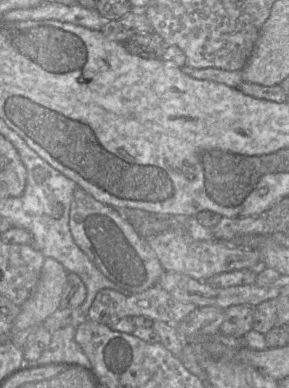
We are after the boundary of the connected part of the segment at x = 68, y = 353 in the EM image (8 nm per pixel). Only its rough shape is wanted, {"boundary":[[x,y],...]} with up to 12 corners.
{"boundary":[[76,324],[52,332],[42,355],[24,365],[91,363],[75,340]]}

